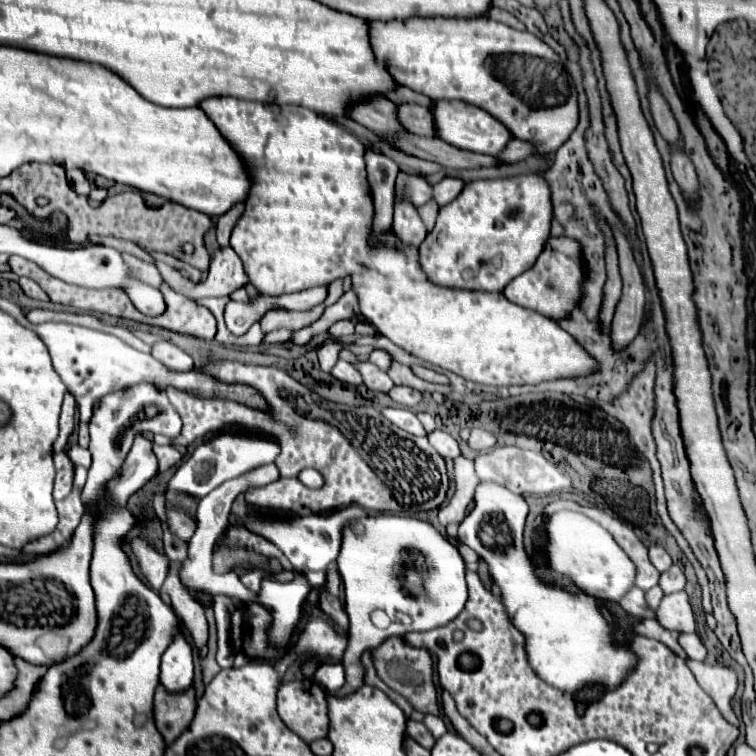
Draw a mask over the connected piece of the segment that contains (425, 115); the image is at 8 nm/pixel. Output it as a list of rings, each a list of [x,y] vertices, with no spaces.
[[[401,103],[399,105],[399,121],[407,131],[411,131],[415,135],[437,137],[433,115],[427,107],[421,107],[415,103]]]

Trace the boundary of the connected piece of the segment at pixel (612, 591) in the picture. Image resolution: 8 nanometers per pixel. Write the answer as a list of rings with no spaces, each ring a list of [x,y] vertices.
[[[563,509],[547,515],[543,531],[547,567],[555,575],[565,575],[571,579],[583,593],[597,597],[599,601],[619,601],[629,589],[635,587],[635,563],[621,547],[617,547],[617,541],[597,521],[579,511]]]

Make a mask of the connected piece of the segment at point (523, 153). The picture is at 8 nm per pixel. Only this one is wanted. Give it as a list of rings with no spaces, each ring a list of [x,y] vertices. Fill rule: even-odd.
[[[513,139],[509,141],[509,145],[505,147],[503,153],[499,153],[501,163],[517,163],[527,159],[529,155],[535,153],[535,147],[529,141],[521,141],[521,139]]]

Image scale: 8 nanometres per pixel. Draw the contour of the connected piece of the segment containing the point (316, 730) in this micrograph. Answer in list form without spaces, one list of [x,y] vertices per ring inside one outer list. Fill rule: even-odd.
[[[313,679],[281,685],[277,691],[277,713],[305,743],[321,739],[329,731],[325,689]]]

